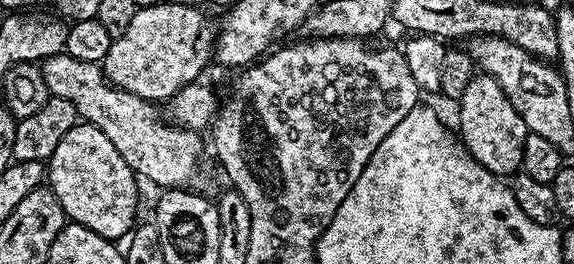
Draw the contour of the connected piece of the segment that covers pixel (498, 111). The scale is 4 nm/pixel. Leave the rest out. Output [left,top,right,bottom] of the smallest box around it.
[457,74,529,177]

